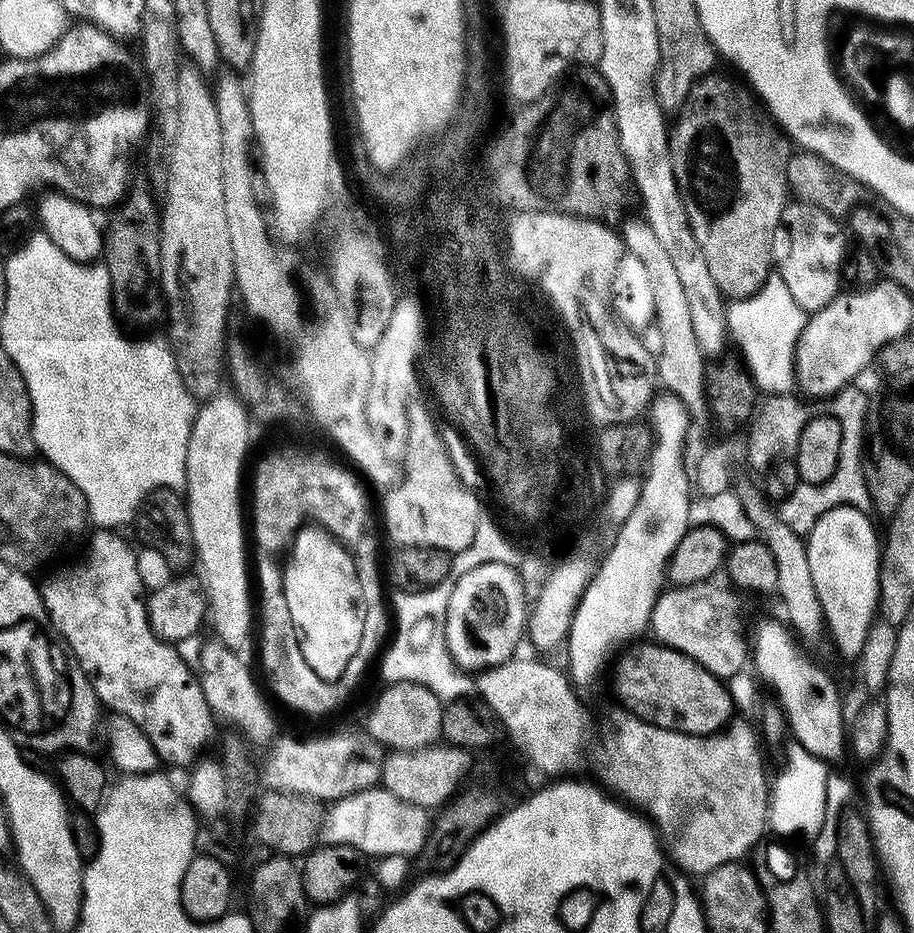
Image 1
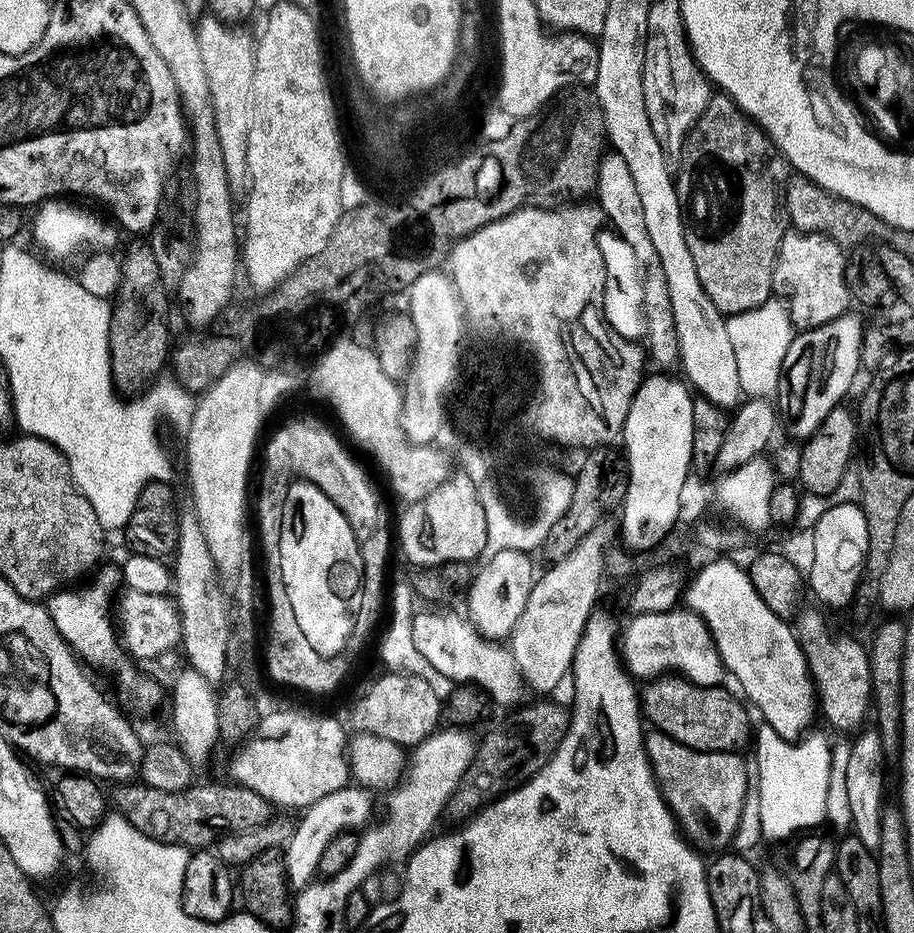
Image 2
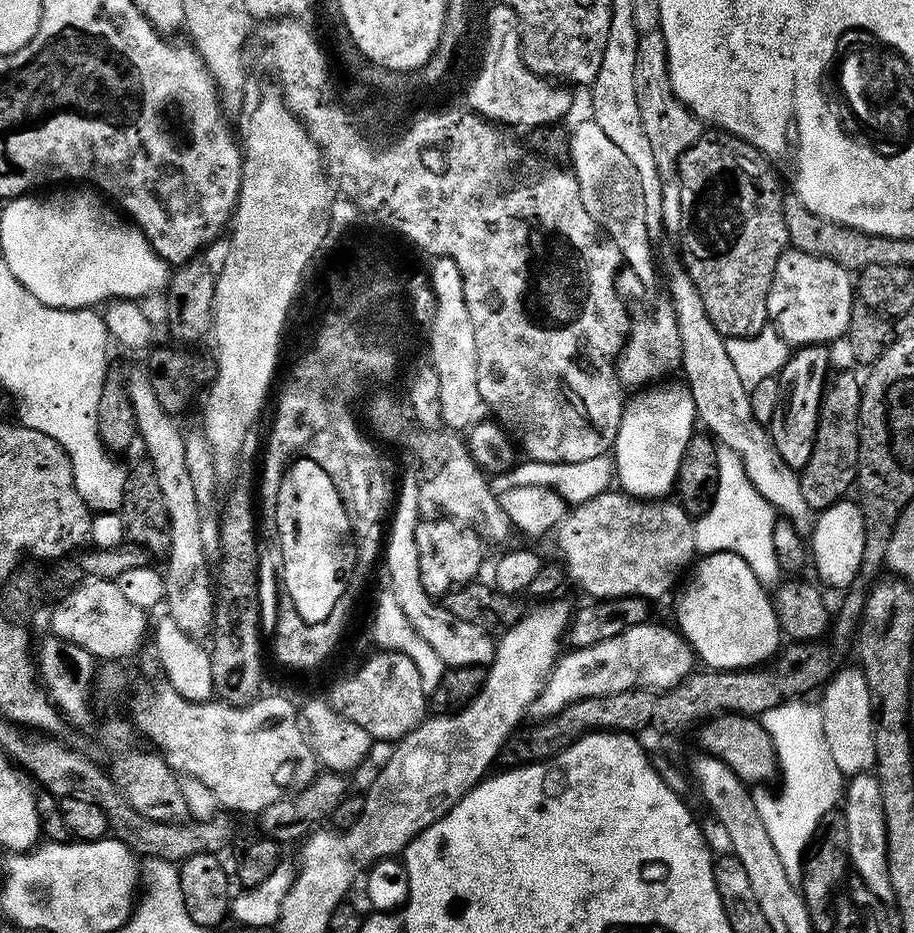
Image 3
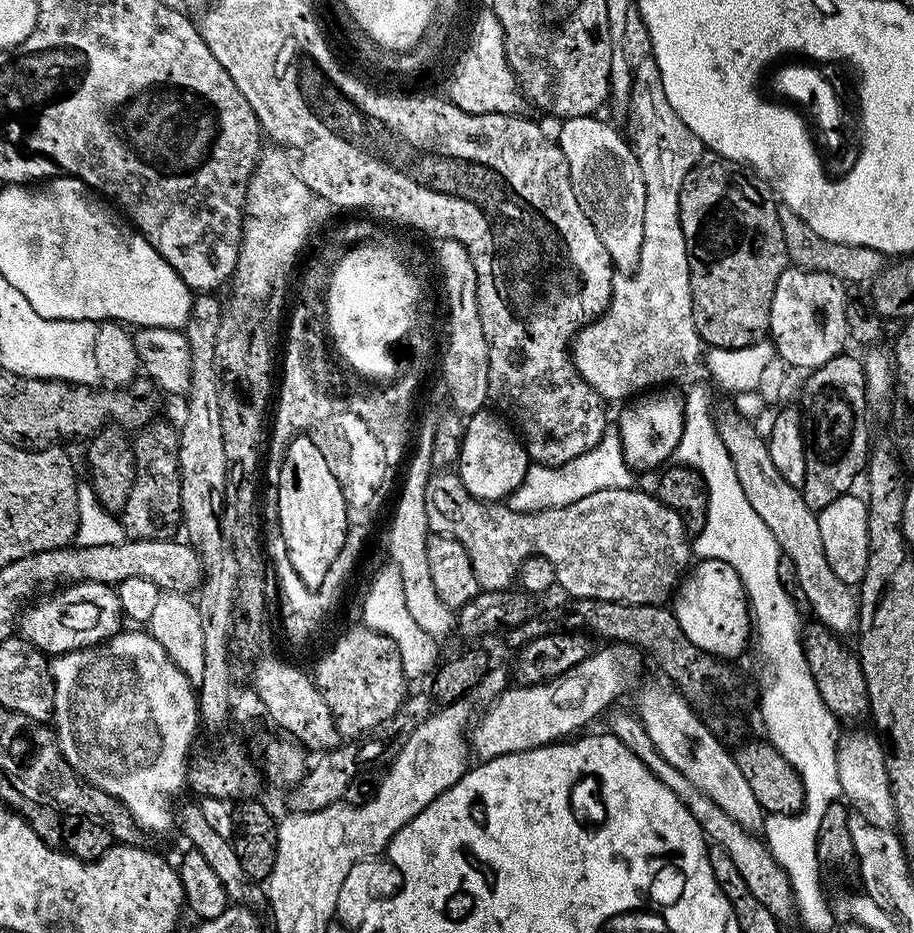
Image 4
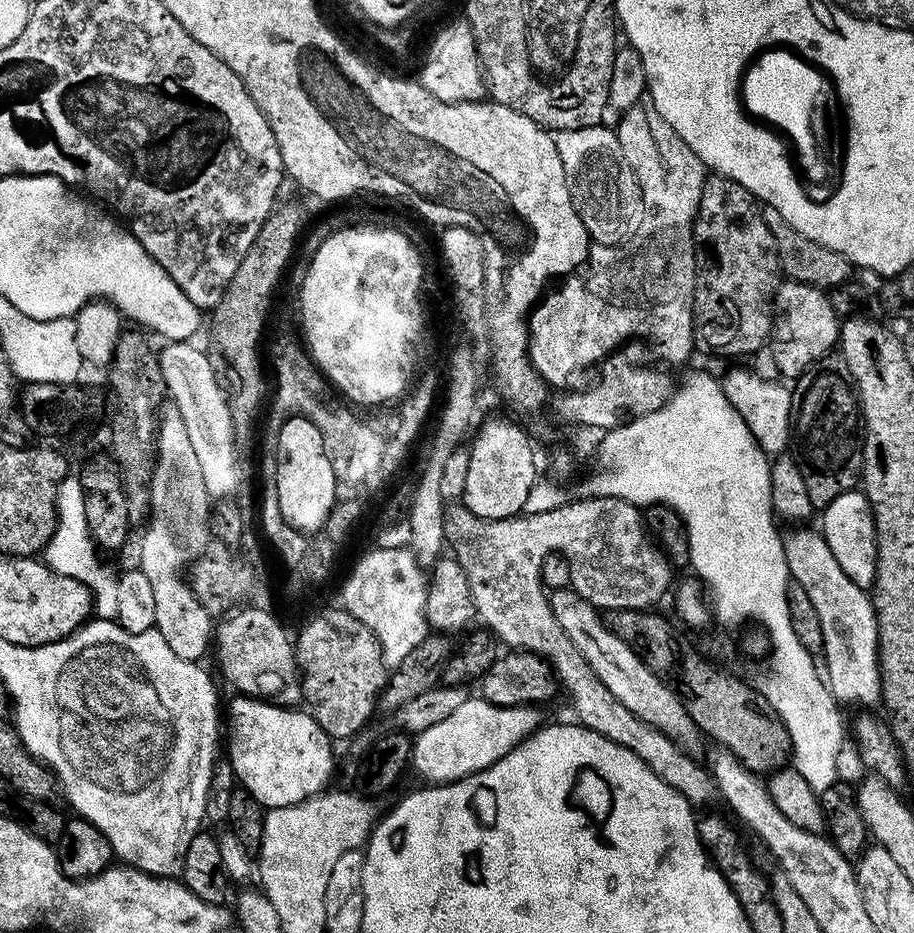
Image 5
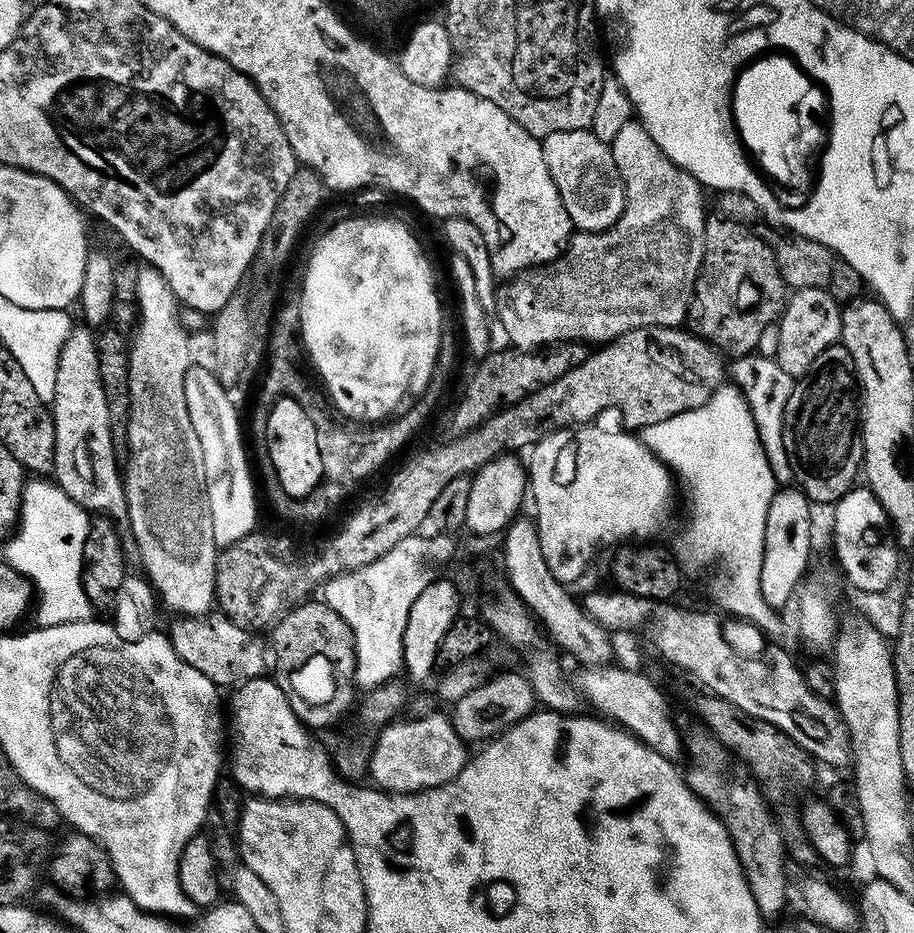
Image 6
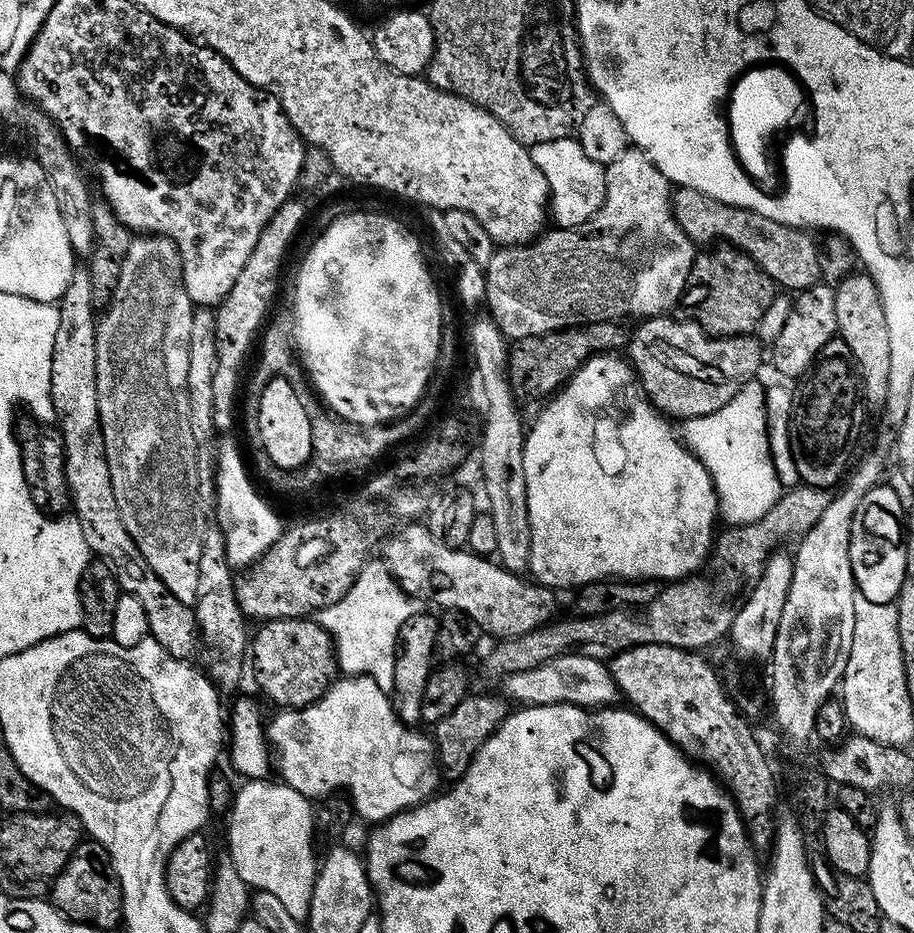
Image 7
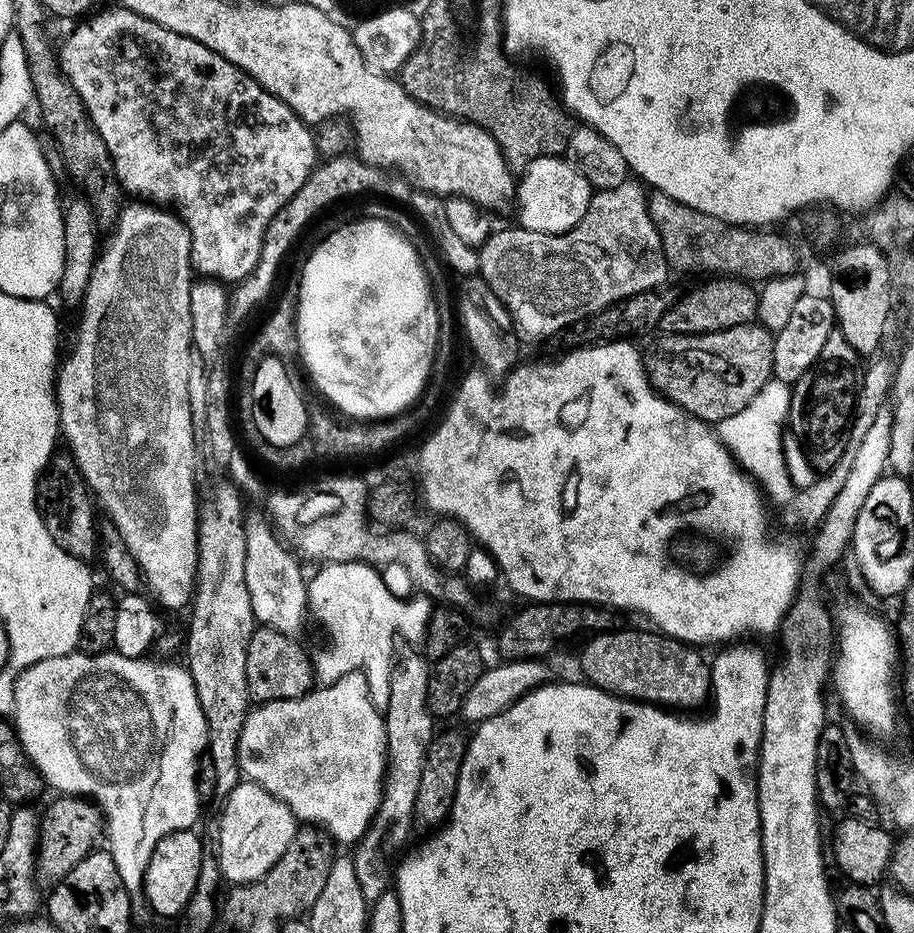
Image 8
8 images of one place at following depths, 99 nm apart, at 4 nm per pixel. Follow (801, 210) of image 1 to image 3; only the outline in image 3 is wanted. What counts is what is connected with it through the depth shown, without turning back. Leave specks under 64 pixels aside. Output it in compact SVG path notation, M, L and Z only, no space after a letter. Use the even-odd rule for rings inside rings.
M789 246L778 258L778 266L774 266L766 306L771 327L789 346L831 345L831 340L839 336L841 339L850 326L854 307L853 273L830 258L806 254Z

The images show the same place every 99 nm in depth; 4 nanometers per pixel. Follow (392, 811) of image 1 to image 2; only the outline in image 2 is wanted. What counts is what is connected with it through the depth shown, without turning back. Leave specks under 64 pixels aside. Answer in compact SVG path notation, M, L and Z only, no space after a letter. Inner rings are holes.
M347 786L335 790L332 794L326 794L324 798L320 798L308 808L303 809L301 816L304 817L300 821L298 819L295 821L292 836L283 849L285 870L289 885L293 889L299 890L313 883L317 875L315 874L316 867L319 866L320 859L323 858L324 851L328 848L328 843L335 836L337 839L343 837L346 830L363 829L373 819L372 796L373 793L363 787Z

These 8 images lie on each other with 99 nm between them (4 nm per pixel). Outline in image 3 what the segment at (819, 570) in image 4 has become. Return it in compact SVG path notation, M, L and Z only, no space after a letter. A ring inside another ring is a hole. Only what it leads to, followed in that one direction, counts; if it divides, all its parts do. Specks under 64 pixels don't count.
M679 271L668 280L667 299L678 318L678 338L682 338L680 362L685 376L683 379L694 398L699 423L704 423L704 428L721 445L724 443L733 452L731 455L744 467L746 478L754 486L754 490L758 490L758 494L762 494L762 498L766 498L766 502L783 519L789 520L801 534L807 533L810 528L810 509L806 506L806 498L802 498L797 469L782 462L772 441L771 431L755 420L751 412L749 391L742 386L741 379L734 370L734 364L724 345L725 337L714 330L714 322L710 322L706 306L702 306L702 298L698 298L698 290L687 271Z

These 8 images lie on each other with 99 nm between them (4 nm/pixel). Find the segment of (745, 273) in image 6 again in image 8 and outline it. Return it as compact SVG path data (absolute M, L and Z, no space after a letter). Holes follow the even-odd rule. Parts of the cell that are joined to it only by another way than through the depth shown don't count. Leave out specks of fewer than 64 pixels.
M708 278L689 296L681 295L662 318L659 331L664 334L699 334L717 332L734 326L751 324L757 319L758 292L751 283L739 278Z

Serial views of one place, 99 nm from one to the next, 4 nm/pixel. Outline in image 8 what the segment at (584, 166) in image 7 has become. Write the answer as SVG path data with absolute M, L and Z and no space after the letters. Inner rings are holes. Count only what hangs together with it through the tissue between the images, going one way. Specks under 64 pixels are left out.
M563 155L534 158L534 162L530 162L528 167L523 169L521 176L524 177L519 177L514 201L515 207L520 207L519 227L531 232L549 232L556 236L560 232L569 232L575 224L582 222L592 201L594 189L579 169L568 163Z

